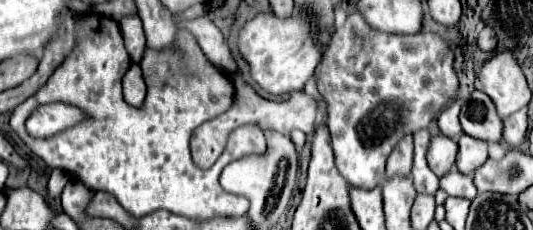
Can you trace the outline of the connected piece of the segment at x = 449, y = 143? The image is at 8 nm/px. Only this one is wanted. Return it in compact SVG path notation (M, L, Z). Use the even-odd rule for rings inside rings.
M440 134L440 136L432 136L426 160L430 170L436 176L440 176L452 168L452 164L456 162L456 154L458 154L458 144L452 138Z

